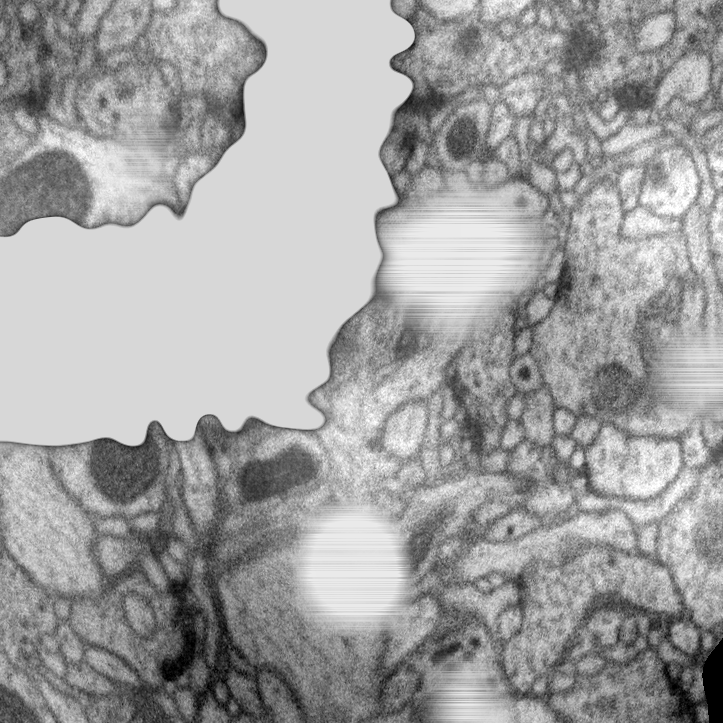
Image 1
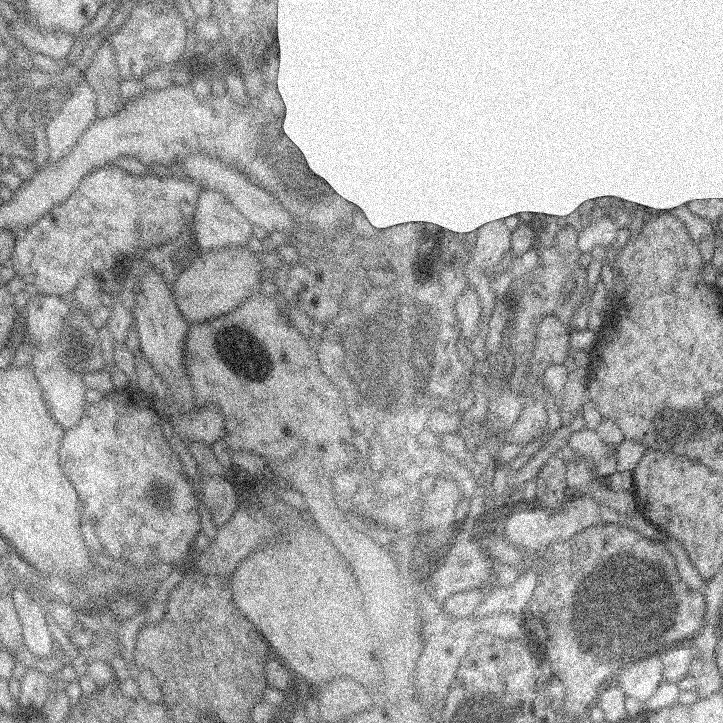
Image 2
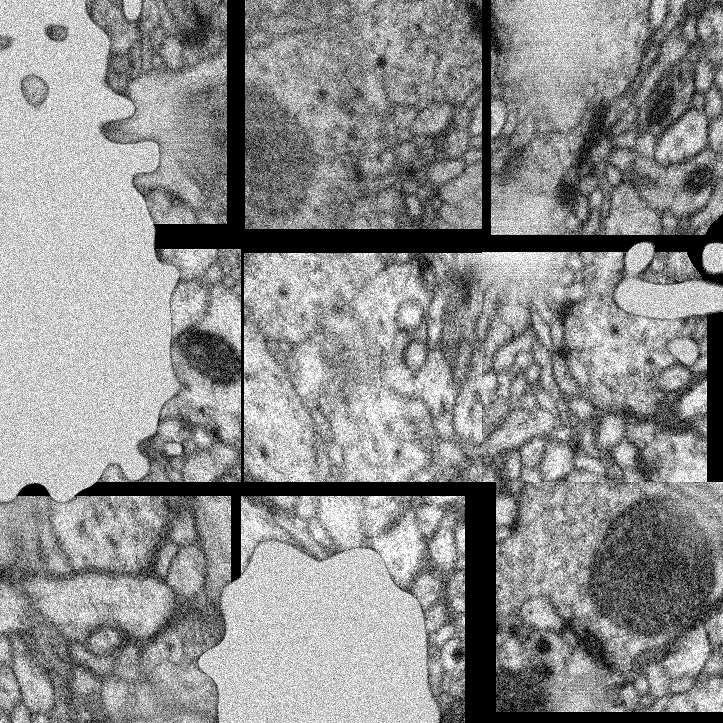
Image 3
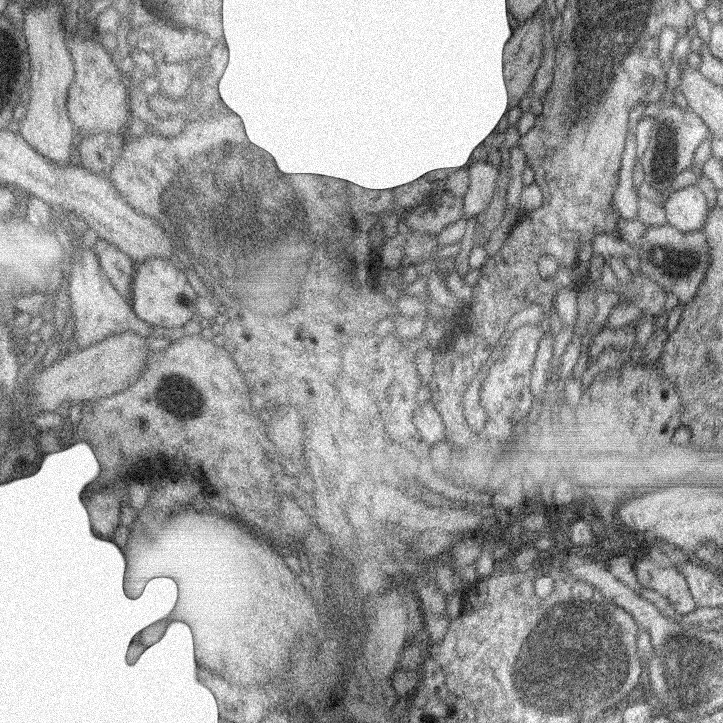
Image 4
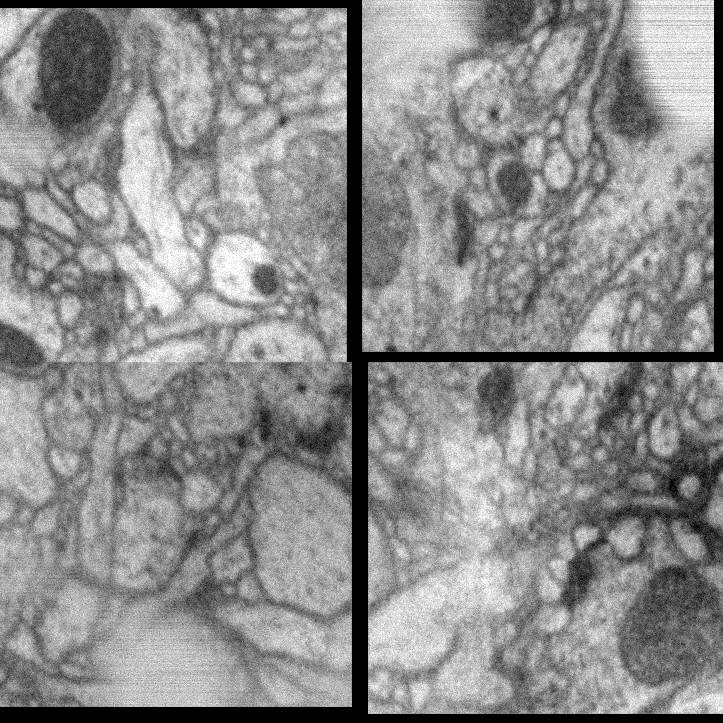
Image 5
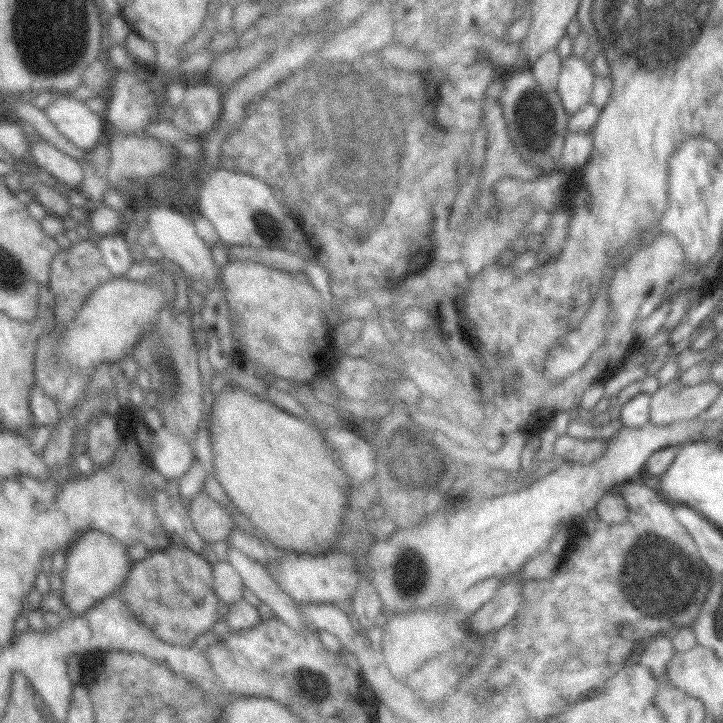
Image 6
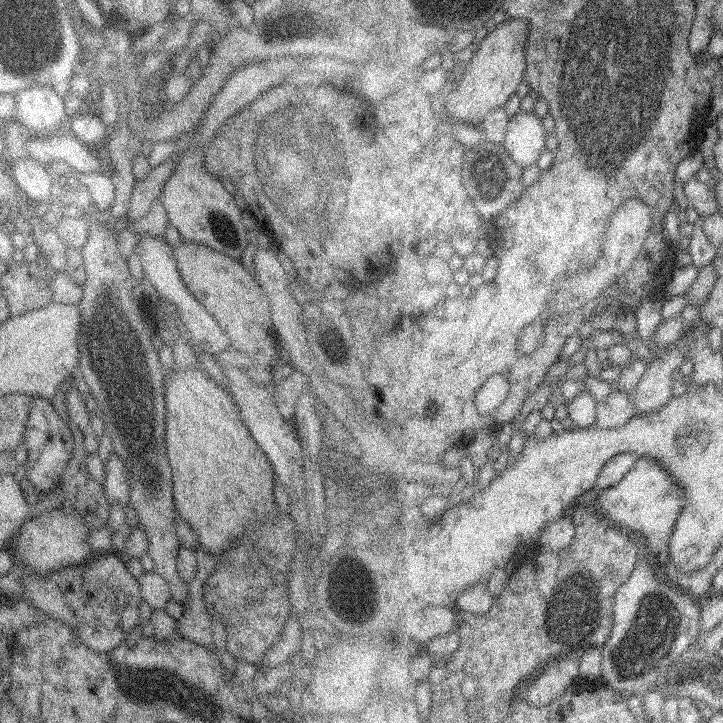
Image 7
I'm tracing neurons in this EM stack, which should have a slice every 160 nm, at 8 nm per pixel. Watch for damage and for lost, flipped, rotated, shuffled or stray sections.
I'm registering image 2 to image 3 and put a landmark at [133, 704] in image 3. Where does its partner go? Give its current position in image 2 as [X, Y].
[137, 678]

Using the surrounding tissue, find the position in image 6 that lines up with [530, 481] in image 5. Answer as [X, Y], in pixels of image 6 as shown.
[525, 440]

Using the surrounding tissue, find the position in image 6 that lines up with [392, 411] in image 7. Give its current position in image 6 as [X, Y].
[457, 392]

